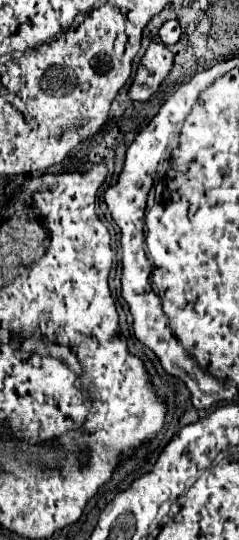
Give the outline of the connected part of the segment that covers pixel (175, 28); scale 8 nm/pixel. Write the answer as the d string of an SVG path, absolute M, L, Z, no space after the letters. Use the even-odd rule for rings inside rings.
M170 19L170 21L166 21L162 27L160 27L160 39L162 39L162 43L166 43L166 45L172 45L172 43L176 43L178 39L180 39L180 23L176 21L176 19Z

